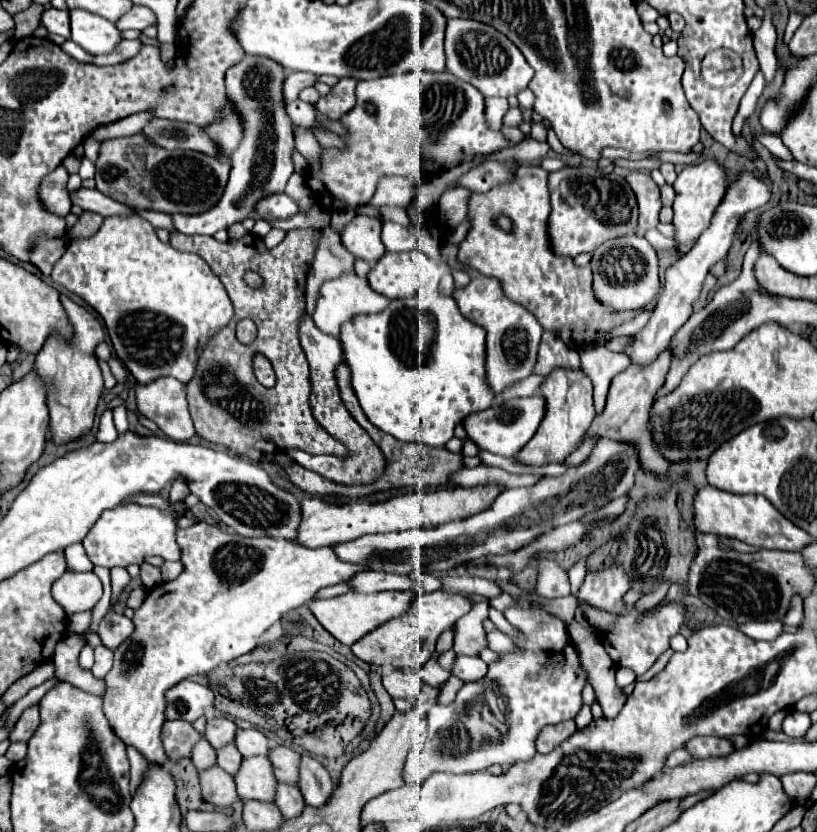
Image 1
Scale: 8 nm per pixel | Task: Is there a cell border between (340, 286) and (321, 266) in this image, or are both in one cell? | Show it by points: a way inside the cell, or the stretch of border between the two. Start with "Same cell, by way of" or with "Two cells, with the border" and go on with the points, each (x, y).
Two cells, with the border (312, 316), (315, 312), (315, 301), (321, 285), (329, 279), (339, 277), (339, 275), (354, 272)

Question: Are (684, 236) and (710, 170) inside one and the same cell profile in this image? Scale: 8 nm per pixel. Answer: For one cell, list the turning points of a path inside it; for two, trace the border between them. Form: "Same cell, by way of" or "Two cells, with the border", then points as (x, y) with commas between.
Same cell, by way of (698, 204)

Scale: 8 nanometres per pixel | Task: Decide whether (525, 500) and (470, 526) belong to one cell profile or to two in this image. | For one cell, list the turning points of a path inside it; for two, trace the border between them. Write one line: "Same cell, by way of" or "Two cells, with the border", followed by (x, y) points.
Same cell, by way of (498, 517)

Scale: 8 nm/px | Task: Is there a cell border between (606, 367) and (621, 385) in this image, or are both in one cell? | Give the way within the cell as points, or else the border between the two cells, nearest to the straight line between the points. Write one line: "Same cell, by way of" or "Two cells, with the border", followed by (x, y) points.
Two cells, with the border (596, 414), (601, 414), (601, 411), (605, 408), (608, 390), (613, 377), (625, 371), (631, 365)

